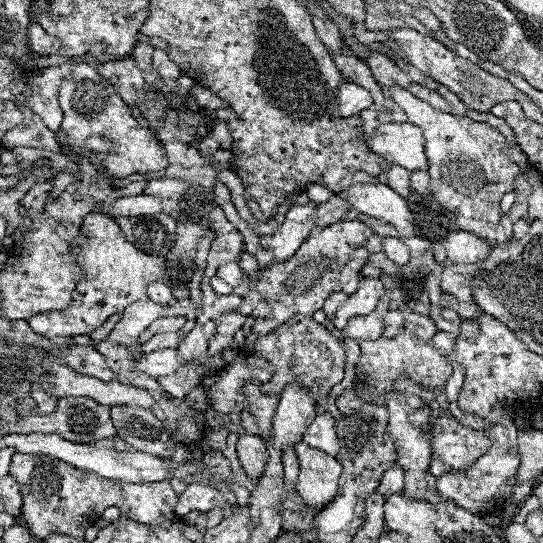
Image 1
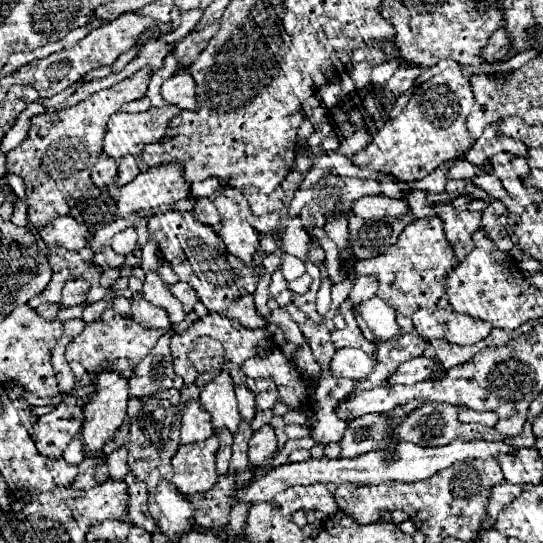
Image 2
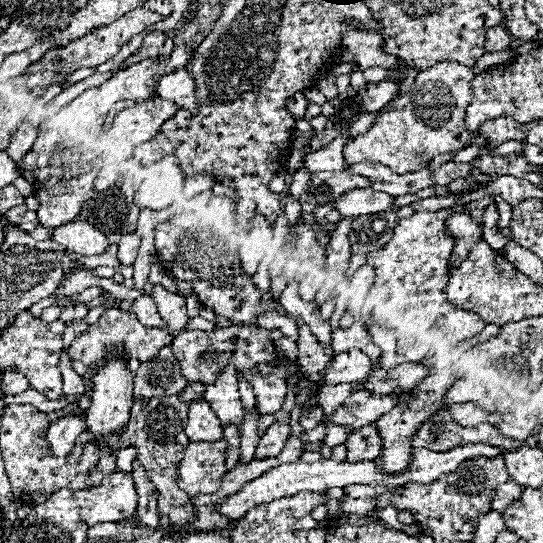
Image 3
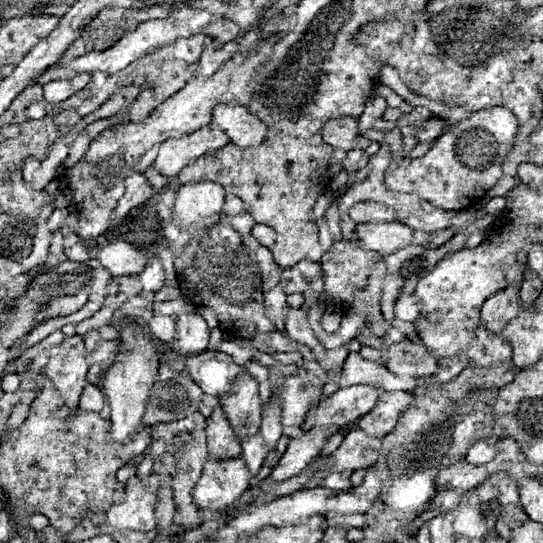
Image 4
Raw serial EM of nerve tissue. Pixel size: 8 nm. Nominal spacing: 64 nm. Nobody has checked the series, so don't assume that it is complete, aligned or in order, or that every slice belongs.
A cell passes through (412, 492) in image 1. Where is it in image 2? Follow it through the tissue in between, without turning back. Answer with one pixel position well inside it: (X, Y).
(105, 412)

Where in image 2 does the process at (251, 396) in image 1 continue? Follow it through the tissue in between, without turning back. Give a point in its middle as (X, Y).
(247, 402)

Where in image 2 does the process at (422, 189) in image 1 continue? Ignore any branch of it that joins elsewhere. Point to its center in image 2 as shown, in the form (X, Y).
(105, 169)

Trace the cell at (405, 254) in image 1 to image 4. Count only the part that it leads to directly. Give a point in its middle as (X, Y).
(153, 280)

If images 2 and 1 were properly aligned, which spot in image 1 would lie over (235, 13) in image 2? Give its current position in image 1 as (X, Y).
(299, 19)

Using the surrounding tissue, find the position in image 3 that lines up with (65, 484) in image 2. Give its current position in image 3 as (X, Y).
(71, 487)

